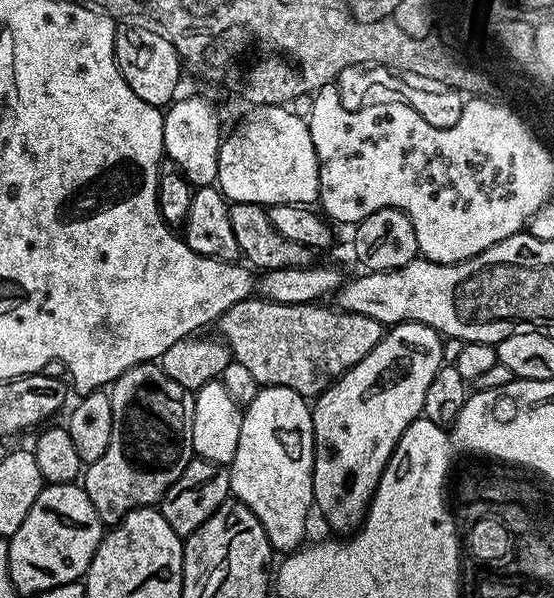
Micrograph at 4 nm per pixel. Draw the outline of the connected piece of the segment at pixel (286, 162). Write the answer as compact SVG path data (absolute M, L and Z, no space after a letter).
M285 105L280 106L253 106L249 110L251 112L235 127L234 130L225 134L222 146L218 152L218 179L216 182L217 188L220 190L223 197L227 199L242 199L247 196L246 185L266 185L267 202L270 205L297 205L299 203L313 202L318 196L318 160L316 159L316 147L312 147L312 135L310 134L310 126L307 118L302 117L298 113L293 113L293 108Z

